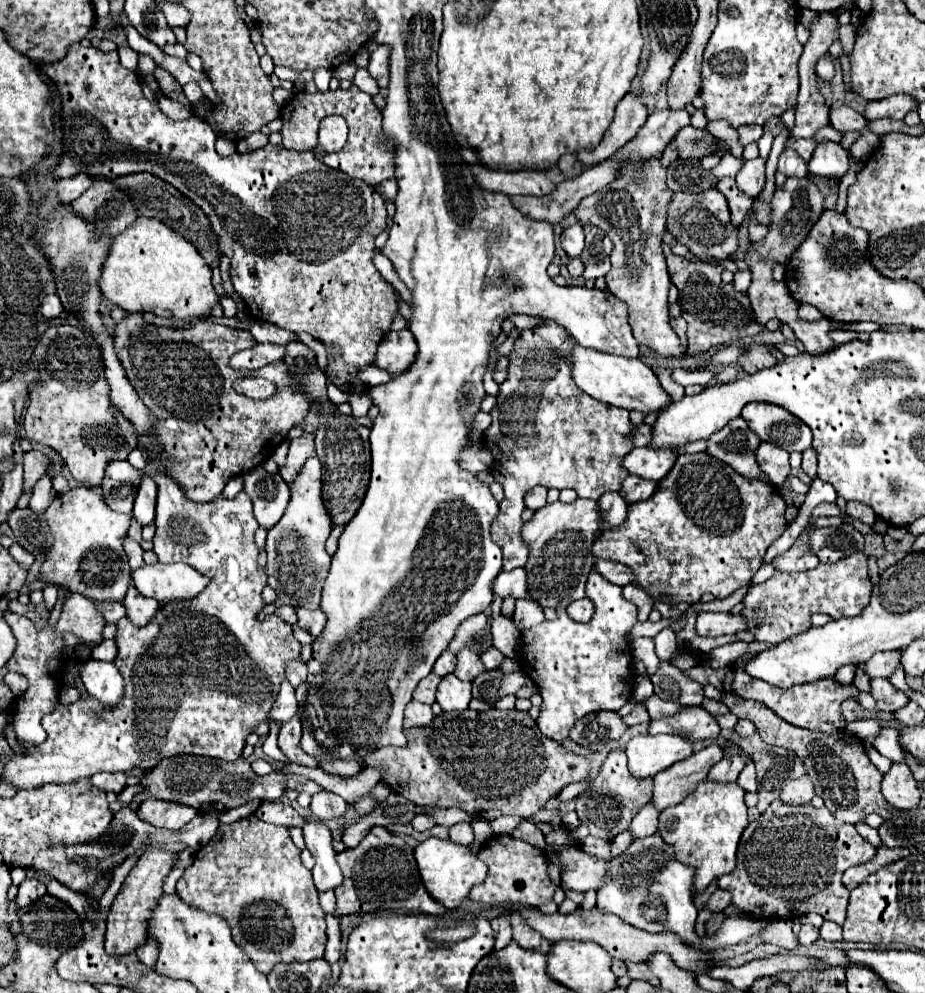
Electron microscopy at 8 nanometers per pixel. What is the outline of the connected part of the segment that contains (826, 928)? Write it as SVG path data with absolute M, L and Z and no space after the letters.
M826 920L826 922L820 926L820 938L822 938L822 940L830 940L830 942L842 940L842 926L838 926L836 922Z

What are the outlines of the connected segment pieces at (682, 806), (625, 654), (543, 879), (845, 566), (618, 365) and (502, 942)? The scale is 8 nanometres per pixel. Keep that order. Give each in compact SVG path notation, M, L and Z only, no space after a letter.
M702 780L696 788L676 806L670 806L660 814L660 836L676 846L676 858L684 864L696 866L694 892L702 892L708 884L724 874L730 874L736 866L738 840L748 826L744 790L736 782Z
M594 570L590 572L590 578L586 582L586 596L596 606L596 612L590 622L586 622L586 624L574 622L566 614L566 608L558 606L556 608L558 616L554 620L544 620L542 624L538 624L530 630L522 630L520 646L516 652L516 660L518 660L520 668L534 680L534 684L538 686L542 698L544 698L544 702L540 706L540 716L536 718L536 724L544 736L548 736L560 744L570 740L568 734L570 734L572 726L576 724L576 720L580 720L582 716L586 716L590 712L620 710L632 696L632 684L634 684L634 676L630 670L632 650L630 650L626 636L630 634L632 626L636 624L638 610L632 602L624 600L620 586L604 582L598 574L594 574Z
M500 836L500 838L490 838L478 852L478 858L488 866L488 876L484 884L478 884L472 888L470 898L482 906L494 906L494 904L524 904L524 906L534 906L538 908L544 902L550 902L556 884L548 876L548 864L546 856L540 848L512 838L512 836Z
M856 552L834 564L818 564L814 570L806 572L774 572L772 578L748 590L742 600L744 608L740 616L746 620L748 632L754 634L756 642L776 644L800 630L806 630L812 614L816 612L830 614L832 618L862 614L872 594L872 582L866 566L866 554Z
M574 342L574 348L568 356L568 364L570 364L572 380L576 382L576 386L600 402L620 406L626 410L640 410L640 412L658 412L670 402L668 394L660 386L652 368L642 364L638 358L614 356L614 354L606 354L594 348L578 346Z
M498 914L496 918L492 918L492 930L496 936L496 946L494 948L504 948L508 946L508 942L512 940L512 926L510 926L510 914Z

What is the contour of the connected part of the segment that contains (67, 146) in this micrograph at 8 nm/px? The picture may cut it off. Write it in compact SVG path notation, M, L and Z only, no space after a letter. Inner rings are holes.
M74 44L68 48L68 54L58 60L58 62L52 62L52 64L42 64L40 66L42 72L56 84L56 90L60 94L60 100L62 100L62 112L60 112L60 124L62 124L62 156L60 156L60 162L54 166L52 170L52 178L54 180L62 180L62 178L72 178L76 174L88 174L92 178L106 178L106 180L112 180L112 176L126 176L126 174L134 174L134 172L150 172L158 178L162 178L164 182L172 184L174 188L178 188L184 196L192 198L192 202L196 202L196 206L200 206L204 210L204 214L208 214L210 222L212 222L212 228L214 232L218 234L220 238L220 250L230 256L230 262L232 262L232 268L230 268L230 278L232 278L232 284L234 284L234 290L244 298L246 302L246 308L248 308L248 314L250 318L254 320L262 320L262 322L270 322L270 324L276 324L278 328L284 328L284 330L290 330L290 332L308 332L310 336L314 336L316 340L320 340L324 346L326 346L326 352L328 352L328 366L326 366L326 376L328 380L338 386L342 392L346 394L366 394L368 390L368 384L364 384L358 374L360 370L368 368L374 364L374 358L376 358L376 350L378 350L378 344L382 342L382 336L384 332L390 330L390 324L398 312L398 304L396 304L396 298L398 298L398 292L392 288L392 284L388 284L380 272L376 270L376 266L372 264L372 256L374 256L374 240L376 236L386 228L386 220L388 220L388 214L386 214L386 204L384 204L384 198L376 192L376 188L368 186L366 182L360 182L360 180L354 180L354 178L348 178L344 172L340 170L334 170L334 168L328 168L322 158L316 156L316 152L296 152L296 150L288 150L284 146L272 146L272 144L266 144L264 148L260 150L254 150L254 152L246 152L246 154L232 154L232 156L220 156L216 150L214 150L214 140L216 140L216 134L212 130L212 126L208 126L208 122L192 116L188 120L170 120L158 106L158 102L154 100L148 100L144 94L142 94L142 88L140 88L140 78L134 70L126 70L120 60L118 60L118 52L102 52L94 46L90 48L84 48L80 44ZM334 348L340 350L340 356L334 354Z

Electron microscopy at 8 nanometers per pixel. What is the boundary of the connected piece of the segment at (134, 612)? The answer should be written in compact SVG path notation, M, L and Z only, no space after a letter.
M130 586L126 592L126 598L124 598L124 606L126 606L126 616L136 626L144 626L154 618L156 610L160 608L160 602L156 602L154 598L142 596L134 586Z

